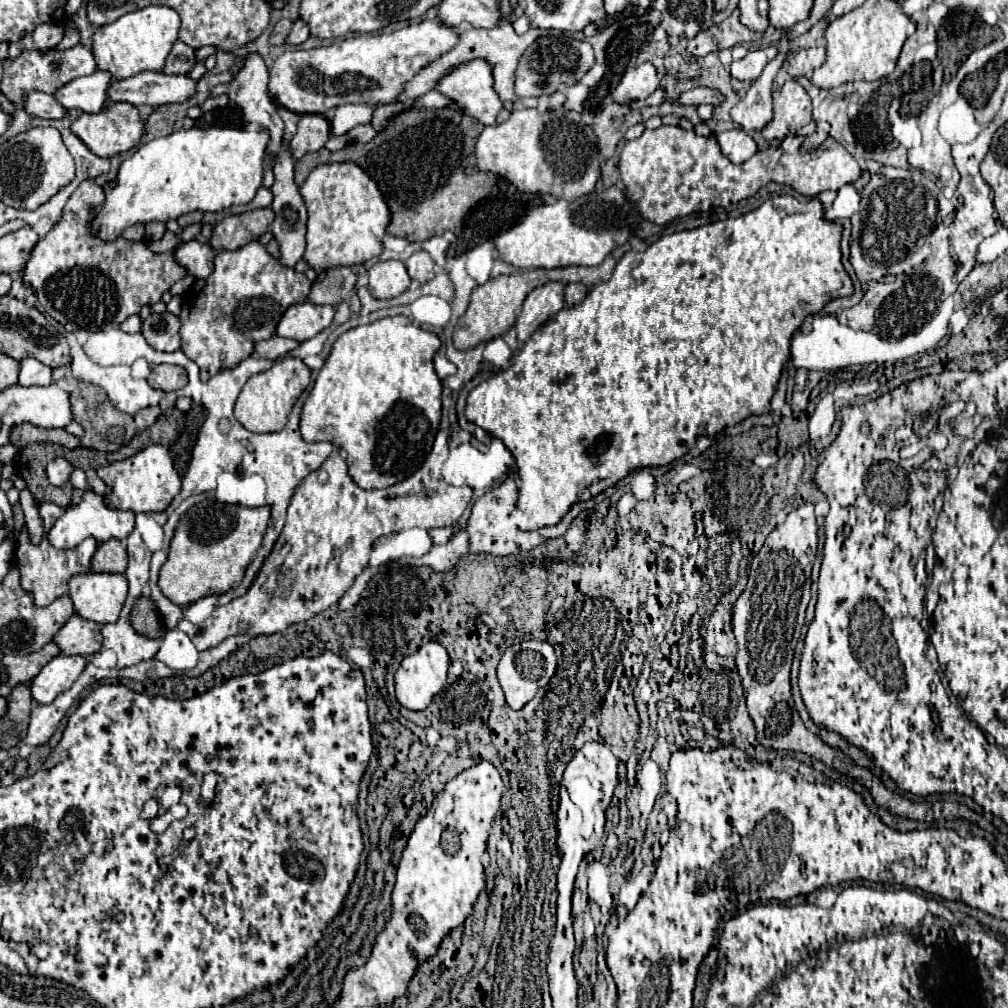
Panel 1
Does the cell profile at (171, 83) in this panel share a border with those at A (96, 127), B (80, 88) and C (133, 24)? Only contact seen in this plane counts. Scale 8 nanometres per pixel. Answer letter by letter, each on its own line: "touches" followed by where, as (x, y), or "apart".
A: touches (123, 101)
B: touches (108, 89)
C: touches (137, 74)

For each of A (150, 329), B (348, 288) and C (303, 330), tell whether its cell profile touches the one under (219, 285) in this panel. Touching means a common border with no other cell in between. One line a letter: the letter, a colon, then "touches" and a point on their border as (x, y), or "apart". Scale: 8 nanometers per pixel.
A: touches (179, 332)
B: touches (308, 291)
C: touches (284, 312)

